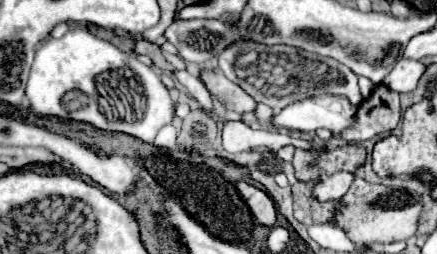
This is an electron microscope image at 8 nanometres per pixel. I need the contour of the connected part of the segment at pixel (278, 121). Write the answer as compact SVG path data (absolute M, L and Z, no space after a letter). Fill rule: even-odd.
M321 94L285 106L281 112L273 114L273 128L287 128L299 132L315 132L317 128L327 128L335 136L353 124L357 106L353 106L343 96Z

